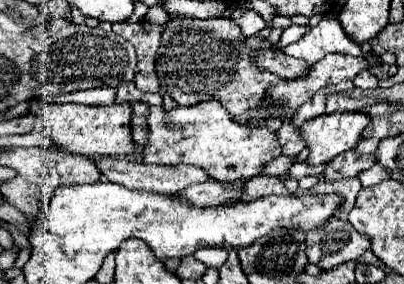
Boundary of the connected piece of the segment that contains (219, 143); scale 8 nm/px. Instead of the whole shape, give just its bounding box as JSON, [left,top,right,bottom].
[142,101,278,183]

